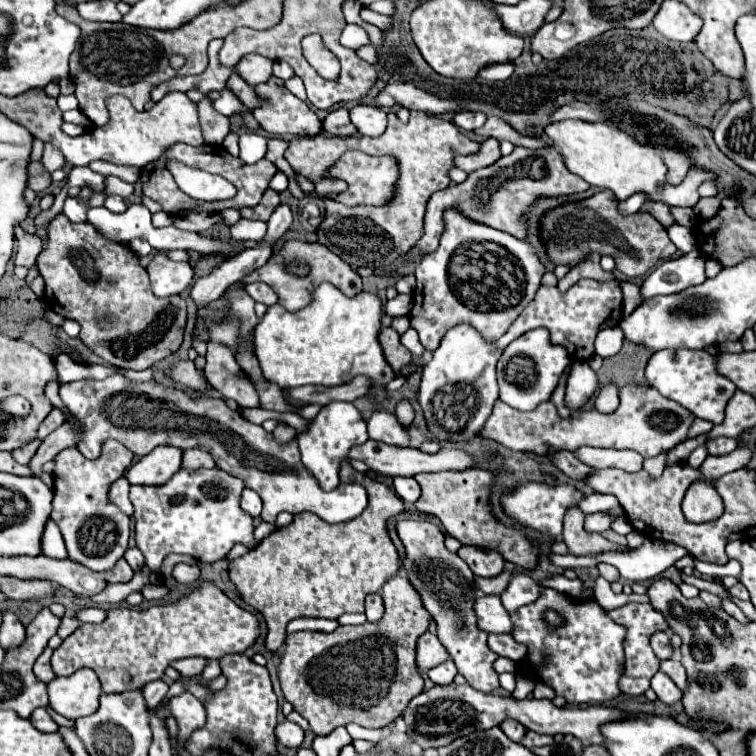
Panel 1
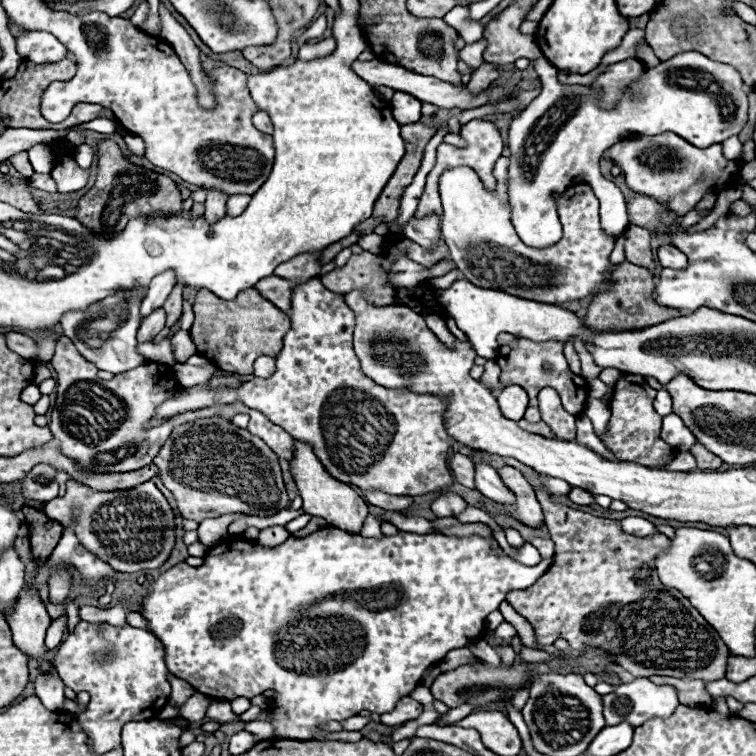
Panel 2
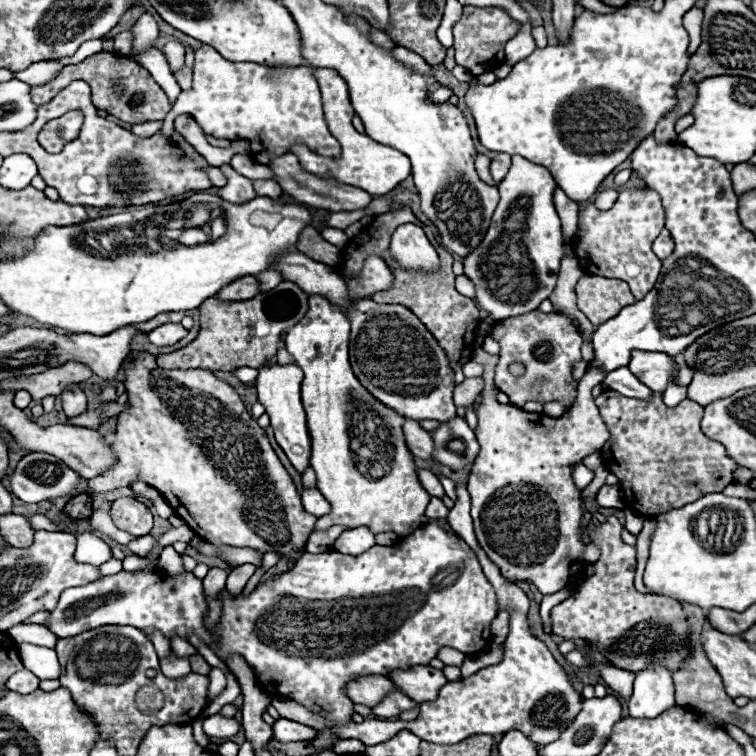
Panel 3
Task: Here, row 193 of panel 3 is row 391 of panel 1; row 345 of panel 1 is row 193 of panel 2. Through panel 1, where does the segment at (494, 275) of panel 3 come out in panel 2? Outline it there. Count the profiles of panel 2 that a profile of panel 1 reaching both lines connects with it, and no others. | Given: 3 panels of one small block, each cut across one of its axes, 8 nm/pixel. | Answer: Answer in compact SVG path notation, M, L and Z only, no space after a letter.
M680 52L672 56L670 60L660 62L658 66L646 68L638 80L628 84L620 96L620 100L614 104L612 110L600 108L602 92L590 86L568 86L558 82L558 70L542 56L534 60L534 68L542 82L542 92L512 120L510 134L508 134L508 146L510 146L510 202L512 202L512 224L522 238L524 244L530 244L532 248L544 248L546 244L556 244L562 236L562 226L558 220L558 212L554 210L554 194L564 192L570 186L570 180L574 176L582 176L588 184L592 184L594 194L600 200L600 212L602 212L602 228L610 232L614 238L618 238L628 222L626 214L626 200L620 192L620 188L606 180L600 172L598 160L610 144L616 144L618 140L642 132L642 134L658 134L658 132L674 132L688 140L690 144L698 148L708 148L710 144L724 142L730 136L740 134L740 130L748 122L748 94L744 90L744 82L740 74L730 66L716 60L710 60L708 56L700 52Z

